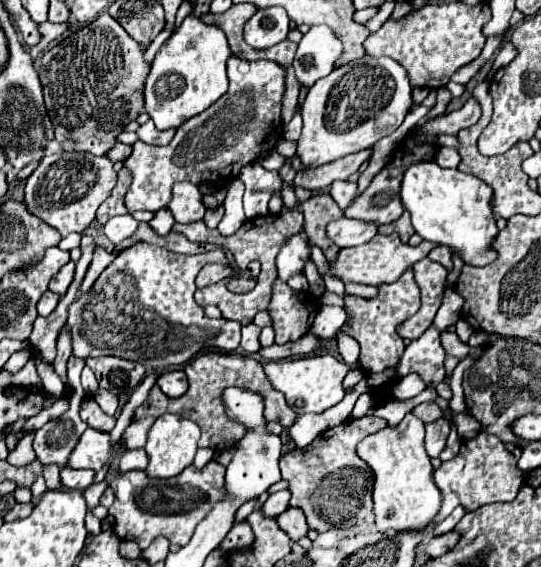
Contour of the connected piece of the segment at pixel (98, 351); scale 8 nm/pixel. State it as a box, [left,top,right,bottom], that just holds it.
[68,243,238,371]

